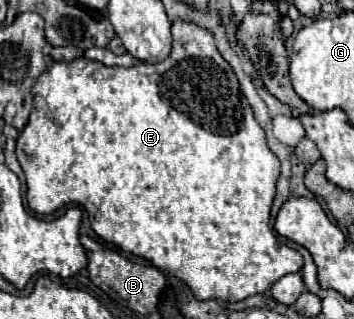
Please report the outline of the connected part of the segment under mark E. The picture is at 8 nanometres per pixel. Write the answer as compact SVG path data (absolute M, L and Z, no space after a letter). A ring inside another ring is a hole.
M176 18L172 22L172 52L166 60L158 64L140 64L124 68L124 66L104 66L102 62L88 58L78 58L74 62L54 62L54 66L48 68L34 82L32 94L34 94L34 110L16 142L16 156L26 176L26 186L28 186L26 202L30 210L38 214L52 214L66 204L80 204L90 214L94 232L102 240L116 244L124 252L130 252L134 256L152 262L158 270L174 274L176 278L188 284L188 288L194 292L198 300L216 298L224 302L240 302L252 294L266 292L266 288L272 286L282 276L302 270L304 266L302 254L298 254L288 246L280 246L278 238L274 236L268 224L270 206L276 192L274 186L278 180L278 158L270 152L266 144L266 134L260 128L260 124L254 120L252 108L240 92L238 78L234 76L230 64L220 56L214 42L214 34L208 32L206 28Z

